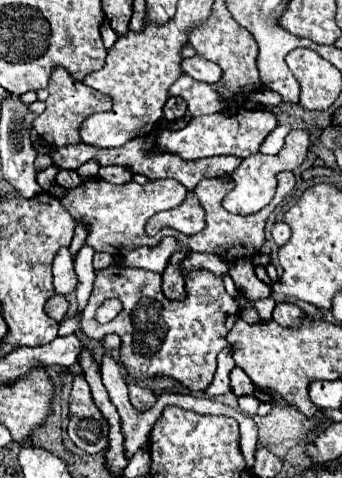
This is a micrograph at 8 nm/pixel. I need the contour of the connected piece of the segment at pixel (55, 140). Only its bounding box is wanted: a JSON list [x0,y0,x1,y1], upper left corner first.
[33,66,113,148]

